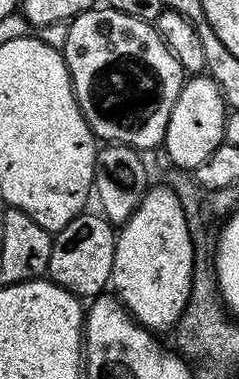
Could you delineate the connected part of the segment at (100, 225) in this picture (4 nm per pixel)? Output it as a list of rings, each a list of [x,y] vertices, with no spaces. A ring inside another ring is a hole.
[[[79,214],[53,235],[47,277],[82,300],[101,295],[111,283],[116,230],[103,215]]]

